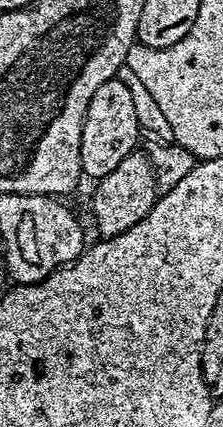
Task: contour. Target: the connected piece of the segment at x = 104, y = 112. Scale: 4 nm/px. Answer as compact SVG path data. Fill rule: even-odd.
M117 77L106 81L106 85L100 86L98 93L90 97L90 105L86 109L82 125L80 170L87 178L89 175L92 181L99 181L106 177L106 173L114 173L114 168L138 147L136 138L140 135L140 119L136 116L136 99L122 80L123 78Z

